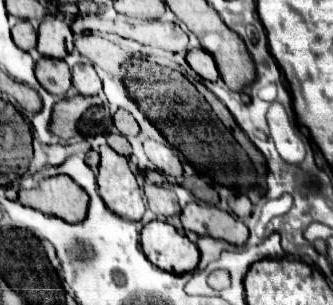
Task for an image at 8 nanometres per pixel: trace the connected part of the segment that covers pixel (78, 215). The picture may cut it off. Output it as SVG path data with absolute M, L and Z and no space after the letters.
M59 174L47 178L33 190L19 190L19 202L45 214L55 214L65 222L81 222L87 216L89 196L69 176Z

